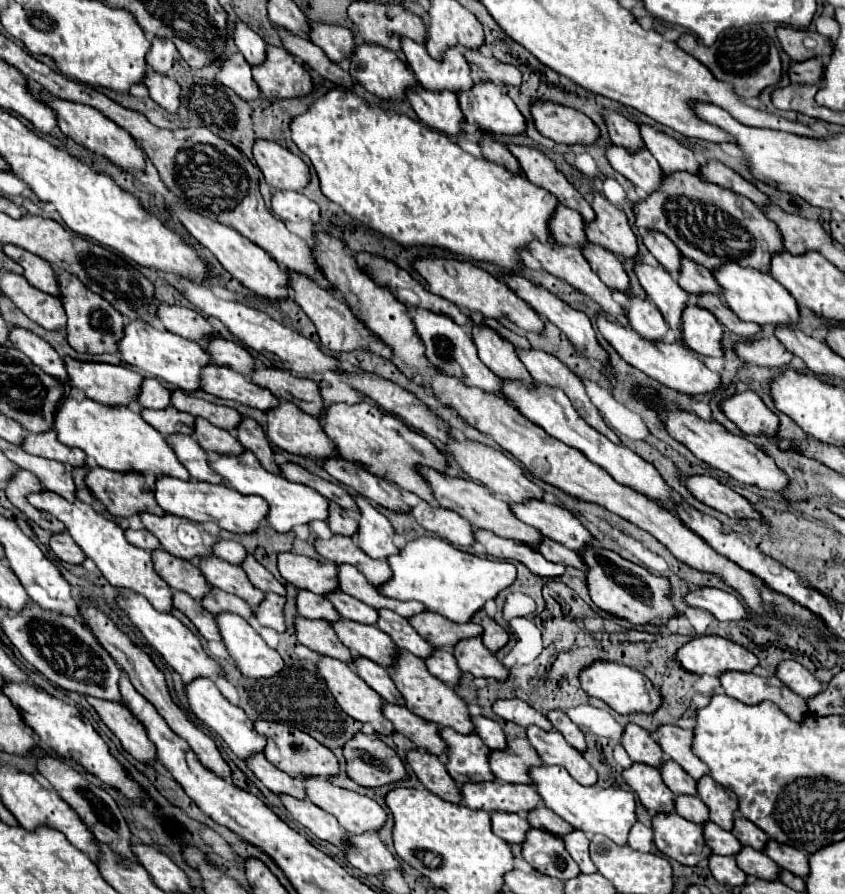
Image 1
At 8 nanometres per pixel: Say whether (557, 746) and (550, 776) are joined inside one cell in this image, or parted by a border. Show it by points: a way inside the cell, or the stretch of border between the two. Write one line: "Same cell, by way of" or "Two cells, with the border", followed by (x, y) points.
Two cells, with the border (543, 764), (563, 767), (582, 785), (592, 786), (596, 784)

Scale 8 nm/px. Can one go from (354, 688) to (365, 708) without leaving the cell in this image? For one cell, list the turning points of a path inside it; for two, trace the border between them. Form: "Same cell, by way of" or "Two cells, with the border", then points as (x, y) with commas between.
Same cell, by way of (361, 698)

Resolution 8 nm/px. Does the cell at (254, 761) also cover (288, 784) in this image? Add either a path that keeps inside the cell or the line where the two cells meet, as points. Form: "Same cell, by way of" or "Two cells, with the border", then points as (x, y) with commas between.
Same cell, by way of (271, 775)

